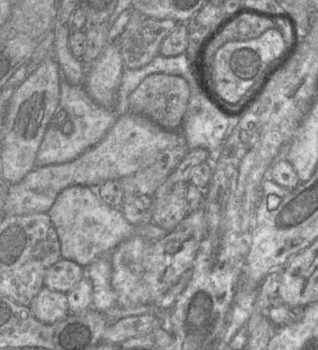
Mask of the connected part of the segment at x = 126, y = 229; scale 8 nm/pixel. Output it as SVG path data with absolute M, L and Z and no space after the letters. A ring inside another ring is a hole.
M75 185L62 190L47 212L60 241L61 257L86 268L86 276L93 285L92 308L105 313L117 306L117 295L111 285L111 252L124 240L140 236L146 241L156 241L169 232L147 221L139 225L129 223L120 208L106 204L97 194L96 188Z

